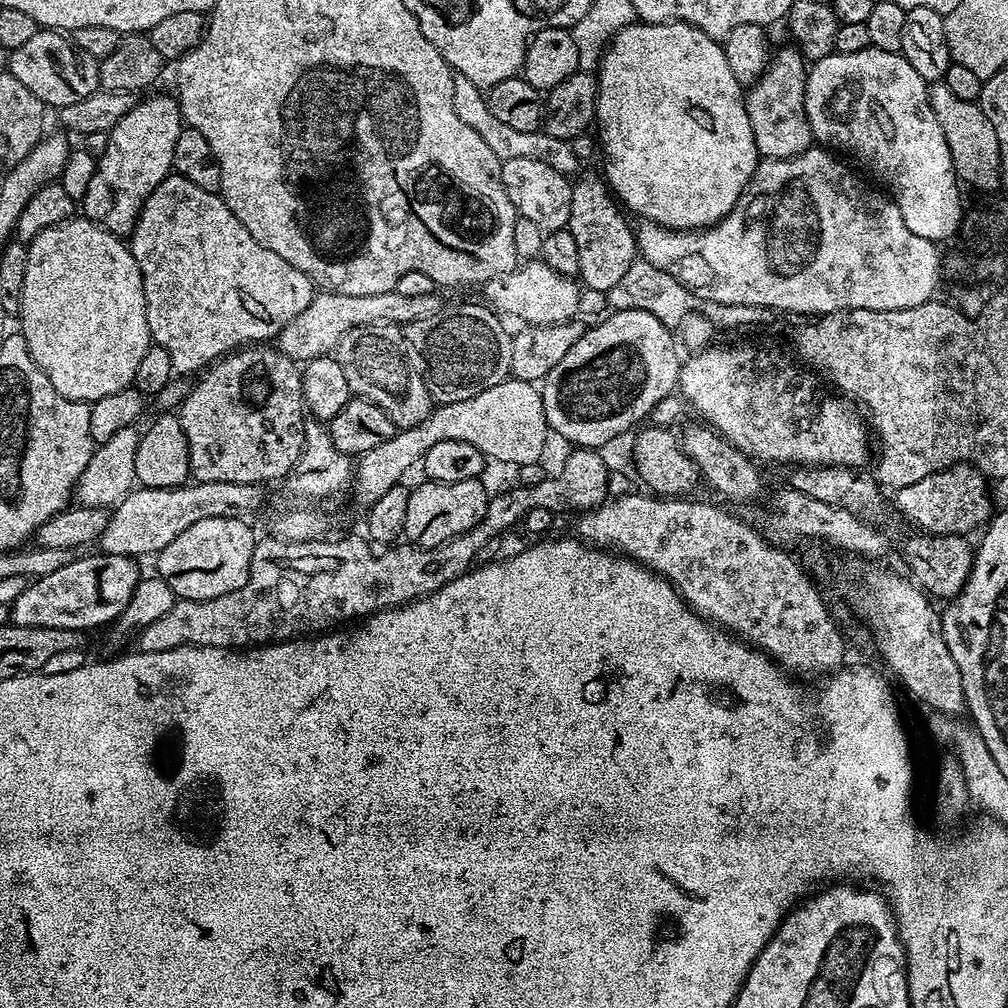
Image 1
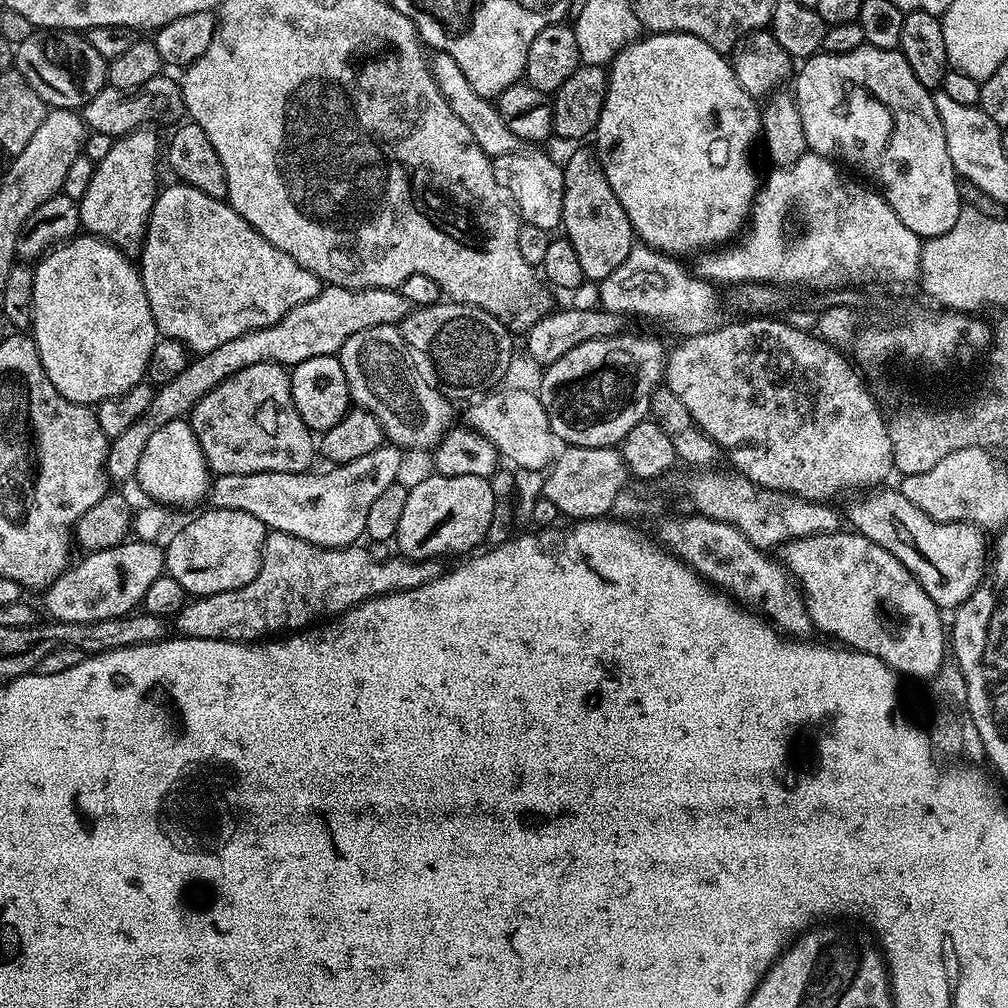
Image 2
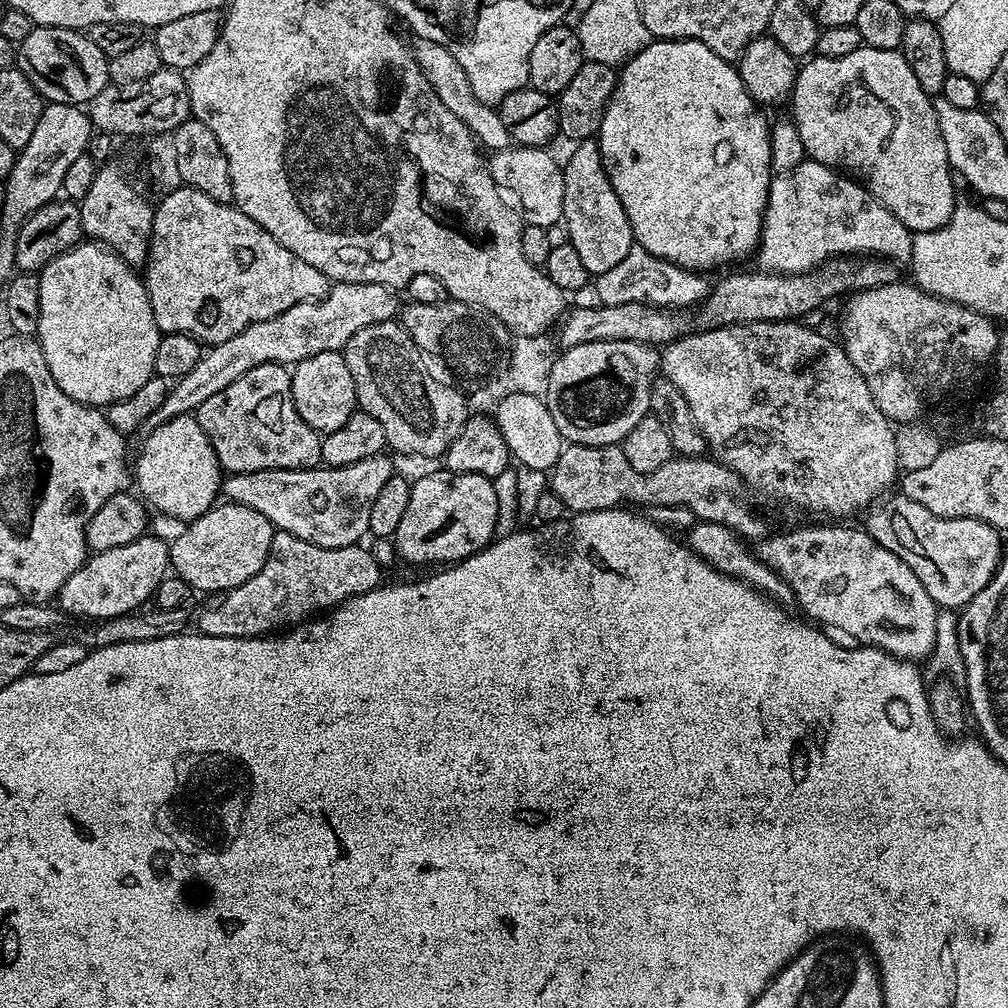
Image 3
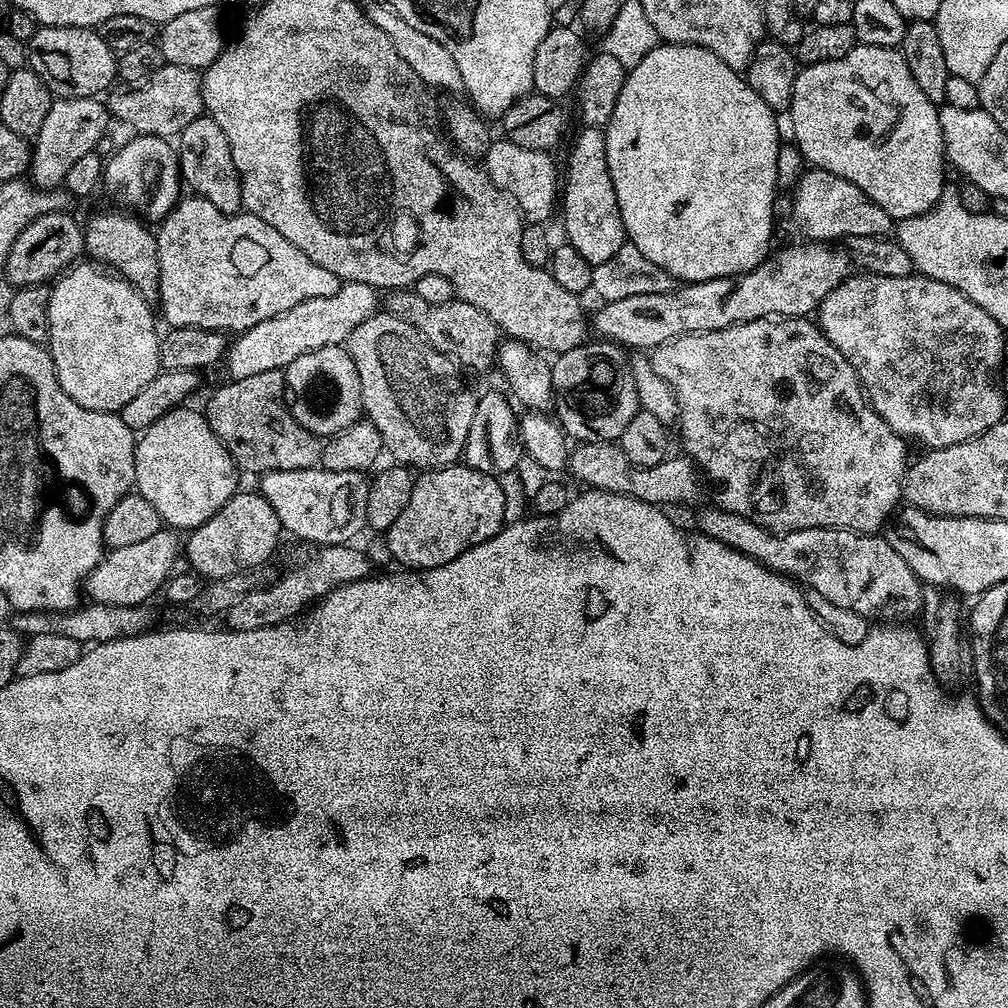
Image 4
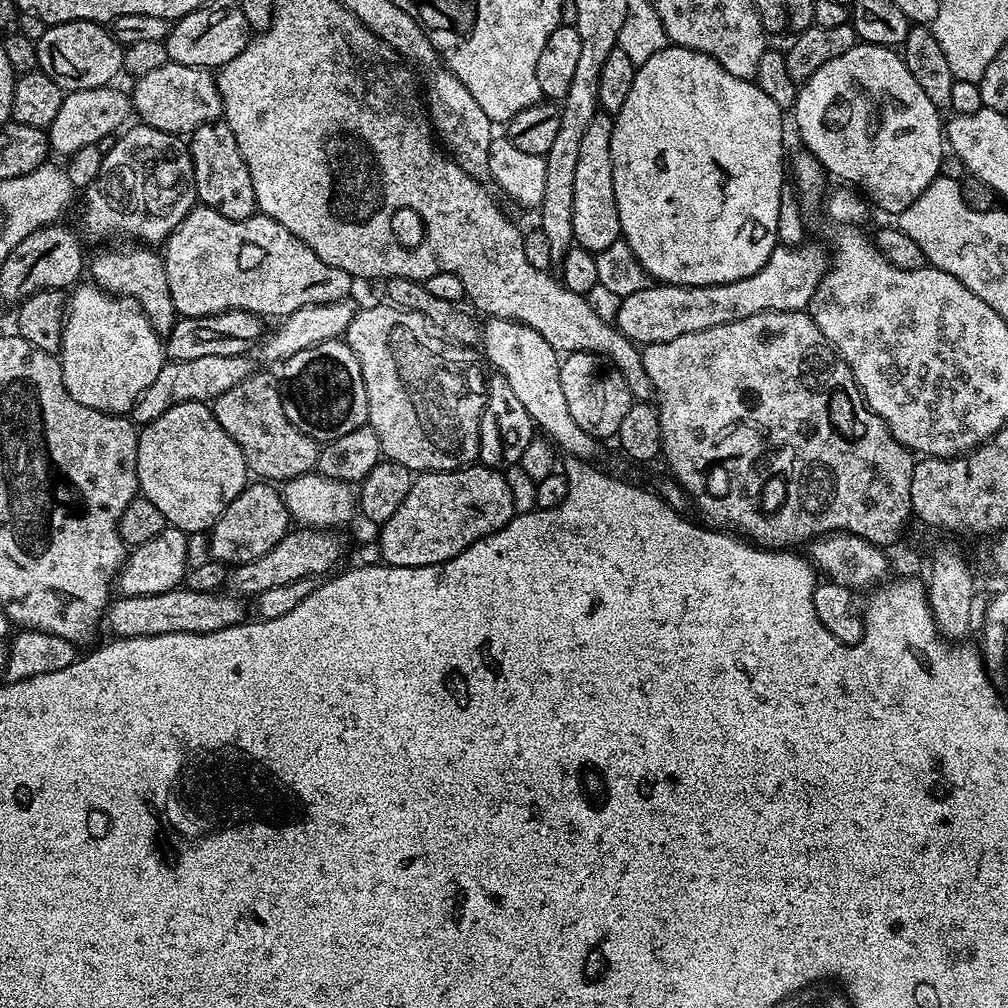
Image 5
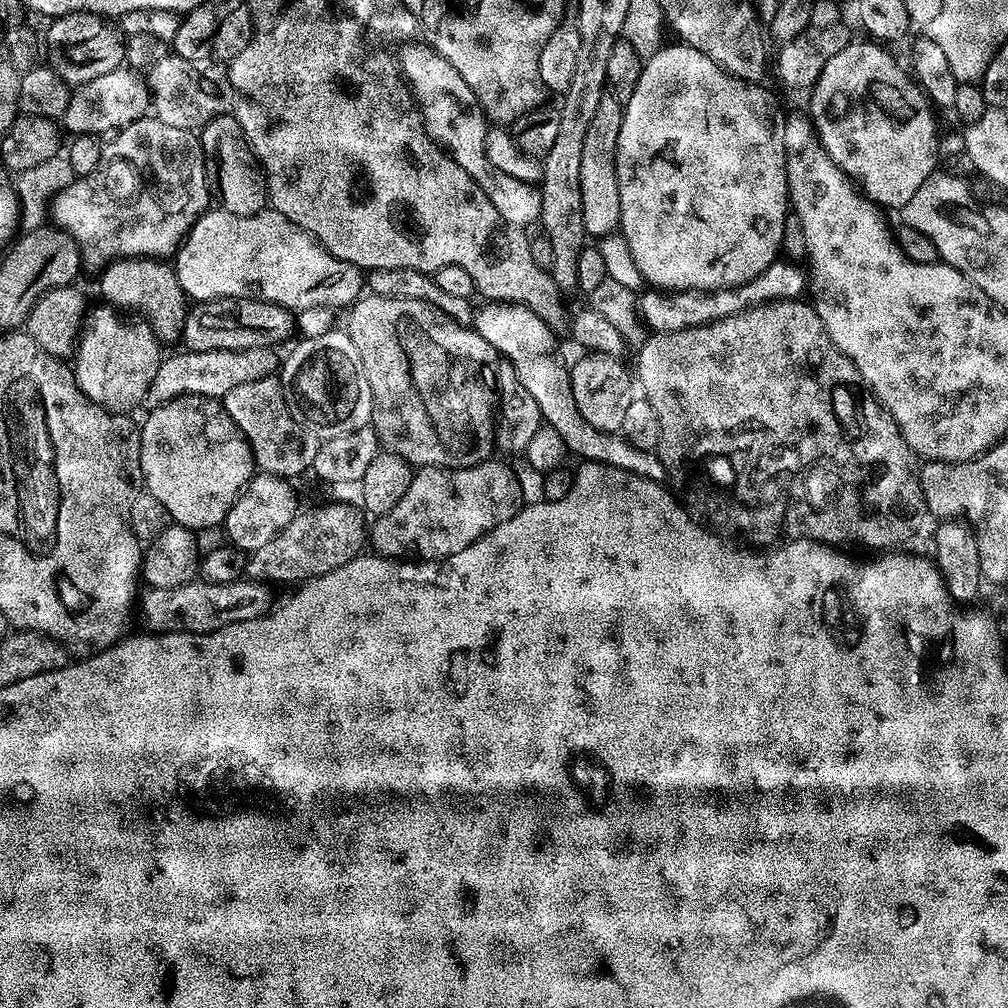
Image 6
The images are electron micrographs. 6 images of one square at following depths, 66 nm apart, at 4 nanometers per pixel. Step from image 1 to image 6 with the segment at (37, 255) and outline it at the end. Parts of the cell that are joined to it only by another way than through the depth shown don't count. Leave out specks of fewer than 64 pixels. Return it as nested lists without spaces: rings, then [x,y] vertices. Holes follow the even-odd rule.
[[[103,307],[93,316],[91,313],[86,327],[80,333],[74,353],[76,385],[82,394],[86,394],[86,398],[106,411],[128,414],[133,411],[131,408],[144,404],[144,395],[150,390],[150,382],[154,382],[154,374],[158,374],[162,348],[146,324],[123,324],[111,307]]]

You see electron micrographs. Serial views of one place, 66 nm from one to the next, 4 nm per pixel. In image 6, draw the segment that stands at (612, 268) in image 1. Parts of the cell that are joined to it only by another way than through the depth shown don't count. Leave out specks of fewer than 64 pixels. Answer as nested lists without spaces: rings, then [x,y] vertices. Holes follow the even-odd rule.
[[[604,94],[600,99],[598,112],[594,114],[590,126],[586,129],[578,182],[582,186],[582,222],[585,233],[589,237],[608,236],[620,227],[616,147],[618,146],[618,130],[622,130],[623,117],[624,110],[621,101],[611,94]]]

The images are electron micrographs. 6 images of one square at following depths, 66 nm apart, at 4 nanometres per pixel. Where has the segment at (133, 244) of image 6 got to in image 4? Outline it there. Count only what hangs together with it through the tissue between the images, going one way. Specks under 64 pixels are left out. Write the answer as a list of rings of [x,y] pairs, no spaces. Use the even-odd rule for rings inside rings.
[[[136,134],[124,145],[117,147],[107,157],[102,177],[103,187],[108,187],[112,196],[121,200],[133,213],[139,214],[145,221],[159,222],[172,213],[181,199],[182,177],[180,161],[175,147],[172,148],[163,136]]]

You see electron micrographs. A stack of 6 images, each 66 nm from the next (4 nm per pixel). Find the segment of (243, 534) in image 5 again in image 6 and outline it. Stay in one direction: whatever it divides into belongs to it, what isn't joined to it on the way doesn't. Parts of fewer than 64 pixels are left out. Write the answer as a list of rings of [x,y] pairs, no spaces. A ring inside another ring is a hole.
[[[269,472],[253,475],[234,506],[230,506],[222,525],[223,531],[228,531],[227,543],[231,547],[240,549],[244,554],[254,553],[289,525],[290,520],[297,514],[298,504],[296,492],[288,484],[291,483],[285,477]]]

